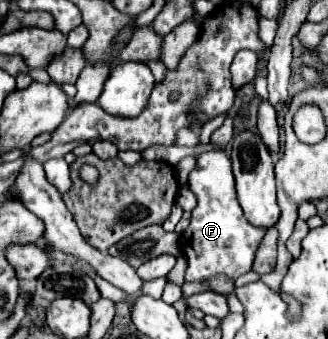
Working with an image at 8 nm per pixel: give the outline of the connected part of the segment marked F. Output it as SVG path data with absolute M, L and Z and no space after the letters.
M207 151L195 159L197 165L189 173L189 189L197 197L197 207L193 209L187 231L181 235L181 247L189 263L185 281L207 281L217 275L225 275L227 279L235 281L239 275L251 271L255 251L265 231L245 223L241 205L237 201L235 181L231 179L231 161L225 151Z

